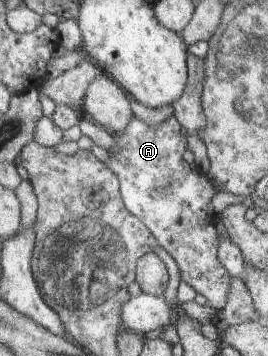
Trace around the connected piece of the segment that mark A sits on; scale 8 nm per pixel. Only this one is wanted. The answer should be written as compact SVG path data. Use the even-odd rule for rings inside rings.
M135 115L125 130L113 133L117 147L107 151L111 158L106 165L119 179L122 197L128 211L143 221L159 245L176 261L182 281L205 296L208 305L217 311L222 311L227 306L232 277L220 261L221 235L216 227L218 217L211 211L211 201L218 191L215 191L208 174L203 174L197 166L189 165L185 161L185 150L189 147L189 139L181 135L181 128L181 123L174 116L159 126L151 126Z

